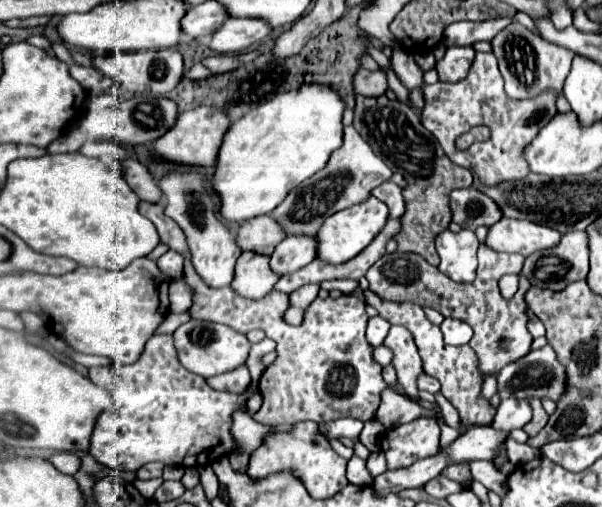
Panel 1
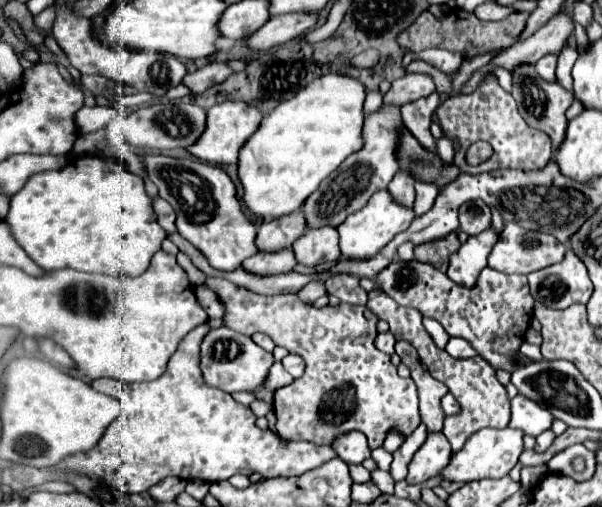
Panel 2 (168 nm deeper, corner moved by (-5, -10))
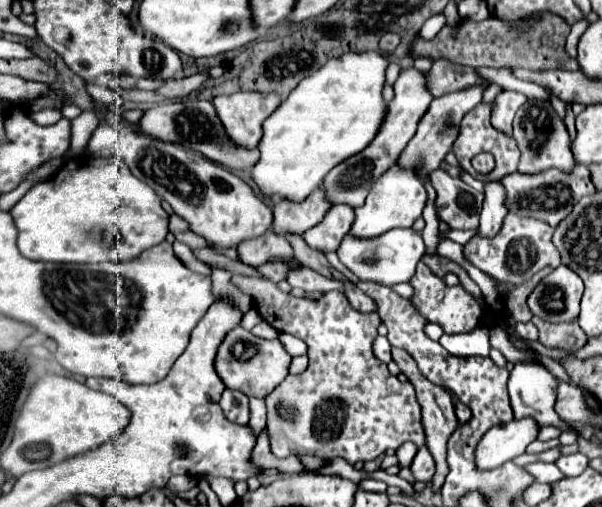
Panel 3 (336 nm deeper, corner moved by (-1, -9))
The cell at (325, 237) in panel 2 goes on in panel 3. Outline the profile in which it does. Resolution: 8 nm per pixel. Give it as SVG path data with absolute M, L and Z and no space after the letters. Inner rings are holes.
M349 205L331 207L331 211L323 217L321 223L317 223L315 227L311 227L309 231L303 233L303 239L311 249L315 249L319 253L337 251L343 237L347 235L347 229L351 229L353 219L355 219L355 215Z

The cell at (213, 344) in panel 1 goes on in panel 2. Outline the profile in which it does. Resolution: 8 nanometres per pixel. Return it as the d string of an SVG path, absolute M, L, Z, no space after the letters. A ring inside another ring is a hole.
M227 326L211 330L201 344L201 370L203 370L205 382L229 394L231 392L255 392L259 400L271 402L273 390L265 388L265 380L267 380L267 374L273 362L275 358L271 352L257 346L249 336L229 330Z

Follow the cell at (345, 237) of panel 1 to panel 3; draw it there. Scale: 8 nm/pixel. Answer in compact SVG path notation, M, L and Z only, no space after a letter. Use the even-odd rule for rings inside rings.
M395 163L375 185L371 187L365 203L355 209L355 221L351 225L349 235L359 239L373 239L397 227L411 227L415 219L423 213L427 201L427 193L423 187L423 177L417 177L415 171L401 171Z

